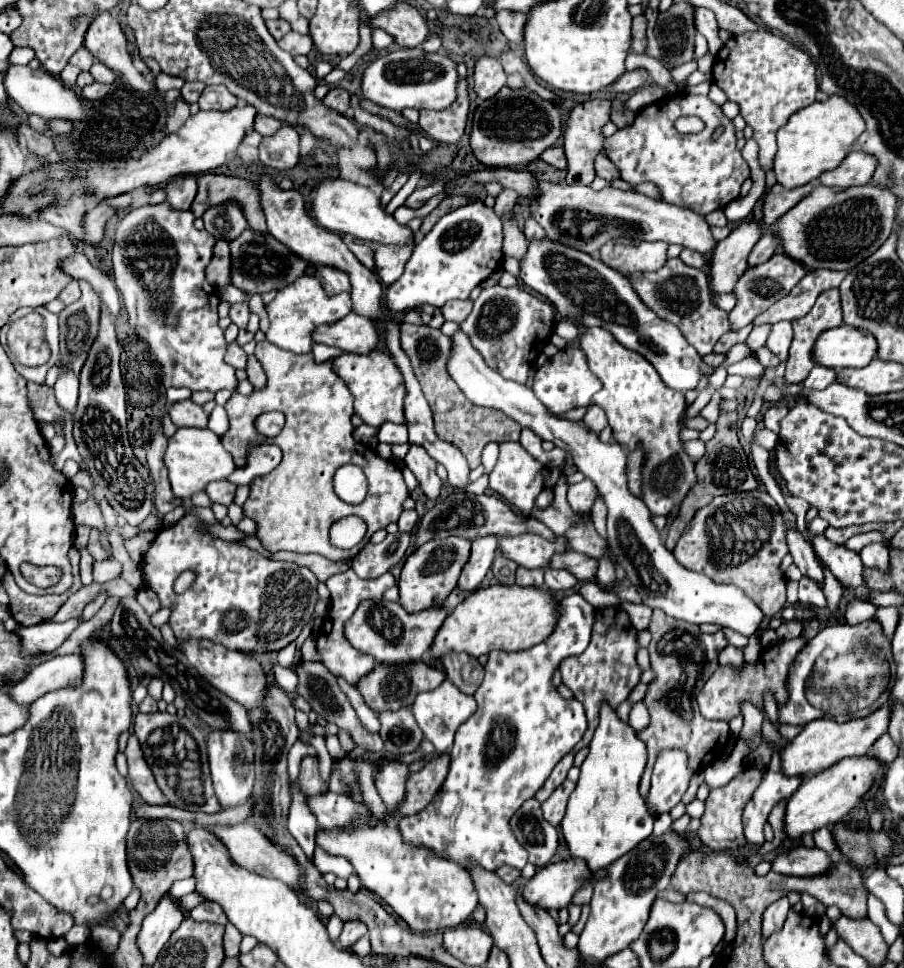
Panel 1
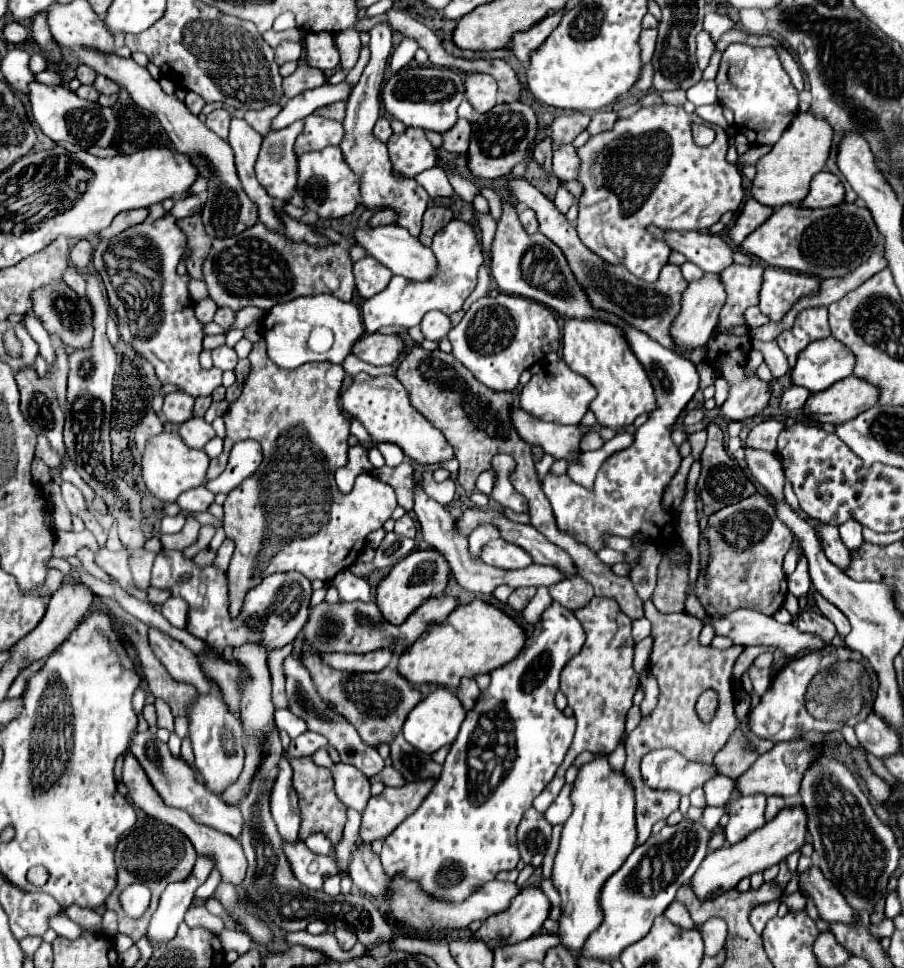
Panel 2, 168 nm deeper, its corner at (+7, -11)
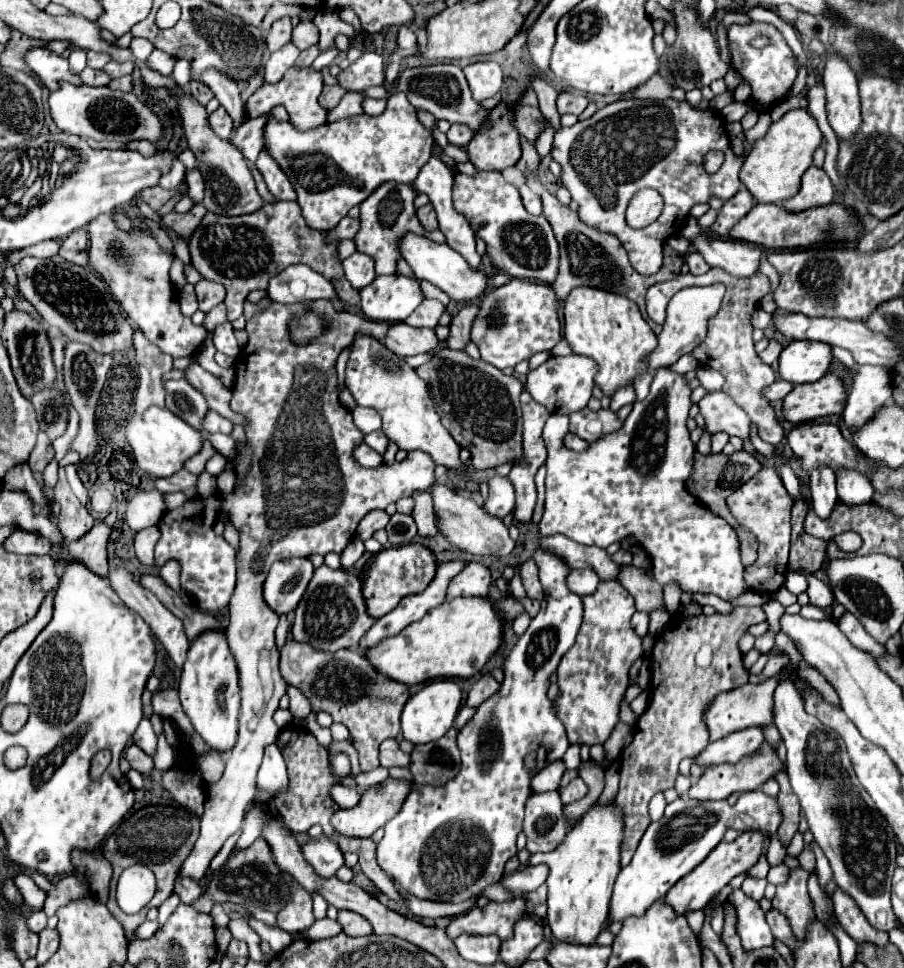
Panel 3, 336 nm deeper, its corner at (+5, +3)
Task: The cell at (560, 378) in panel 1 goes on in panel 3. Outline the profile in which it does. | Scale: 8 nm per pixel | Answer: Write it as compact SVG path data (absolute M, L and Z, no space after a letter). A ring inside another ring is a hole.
M580 354L556 356L556 358L548 358L542 366L528 372L524 388L532 394L532 398L538 404L546 406L552 414L554 412L572 414L576 410L582 410L588 404L588 400L592 396L596 372L598 372L598 364L594 364L594 360L590 360L586 356L580 356Z

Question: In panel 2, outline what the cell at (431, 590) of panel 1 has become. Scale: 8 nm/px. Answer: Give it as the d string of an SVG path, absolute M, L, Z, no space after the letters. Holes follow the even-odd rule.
M416 550L408 554L402 562L398 562L390 574L380 582L376 590L376 604L380 612L384 612L384 618L392 624L402 624L418 606L422 606L426 600L436 598L444 594L448 586L450 566L444 562L444 554L438 550Z

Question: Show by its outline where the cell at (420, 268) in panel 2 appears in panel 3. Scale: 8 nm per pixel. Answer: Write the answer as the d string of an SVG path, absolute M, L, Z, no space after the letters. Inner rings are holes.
M406 234L400 240L400 250L402 250L404 260L410 264L410 268L414 270L414 274L418 278L428 280L434 286L438 286L454 302L472 302L472 300L478 300L488 290L488 284L490 284L488 274L484 274L482 270L470 268L470 264L456 250L452 250L448 244L436 244L436 242L428 240L428 238L424 238L424 236Z

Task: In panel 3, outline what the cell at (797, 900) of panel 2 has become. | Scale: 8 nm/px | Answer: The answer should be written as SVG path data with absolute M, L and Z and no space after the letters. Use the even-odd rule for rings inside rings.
M778 864L778 866L772 866L770 868L770 872L768 872L768 882L770 884L774 884L774 886L778 886L778 884L784 884L786 882L786 878L788 878L788 866L784 866L784 864Z

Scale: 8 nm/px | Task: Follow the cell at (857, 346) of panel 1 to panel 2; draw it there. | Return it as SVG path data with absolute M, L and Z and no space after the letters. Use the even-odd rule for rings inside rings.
M822 338L810 342L798 356L792 370L792 382L808 388L810 392L820 392L838 380L852 376L856 358L836 338Z

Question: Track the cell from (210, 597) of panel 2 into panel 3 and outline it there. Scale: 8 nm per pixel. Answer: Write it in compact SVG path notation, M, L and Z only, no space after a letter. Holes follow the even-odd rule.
M288 558L272 564L270 574L264 582L264 600L278 614L296 610L310 578L312 562L308 558Z

